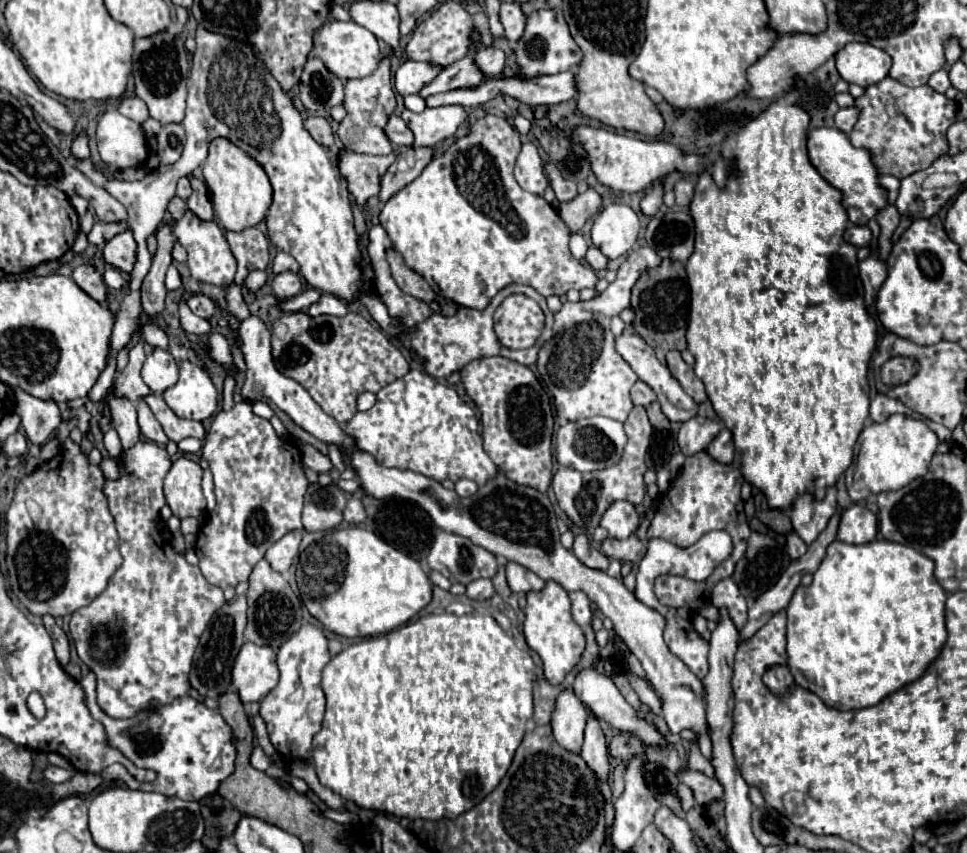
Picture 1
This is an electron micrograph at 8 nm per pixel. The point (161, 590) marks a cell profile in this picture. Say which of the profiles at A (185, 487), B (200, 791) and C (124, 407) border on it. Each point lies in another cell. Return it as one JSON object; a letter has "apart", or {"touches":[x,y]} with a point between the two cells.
{"A":{"touches":[163,484]},"B":{"touches":[128,717]},"C":{"touches":[132,445]}}

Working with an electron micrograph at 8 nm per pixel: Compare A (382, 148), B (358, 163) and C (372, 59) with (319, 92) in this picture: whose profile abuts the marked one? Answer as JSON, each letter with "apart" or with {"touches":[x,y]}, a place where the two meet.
{"A":{"touches":[343,92]},"B":"apart","C":{"touches":[328,68]}}

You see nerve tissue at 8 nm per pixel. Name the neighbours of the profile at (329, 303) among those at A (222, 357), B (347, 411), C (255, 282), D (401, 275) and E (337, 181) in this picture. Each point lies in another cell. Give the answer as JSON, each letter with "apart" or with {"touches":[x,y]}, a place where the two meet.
{"A":"apart","B":{"touches":[327,314]},"C":"apart","D":"apart","E":{"touches":[335,295]}}

